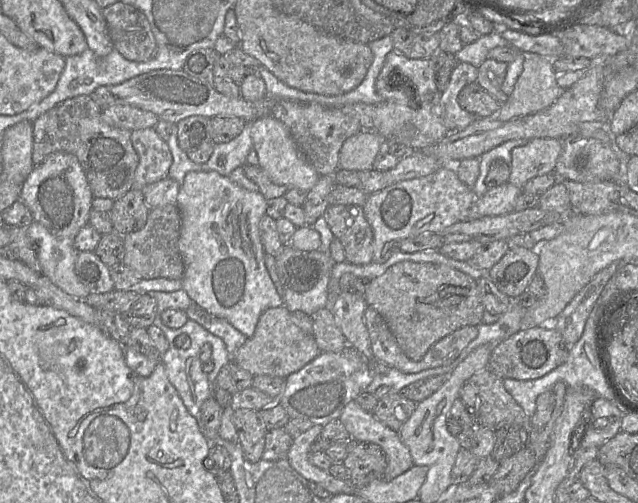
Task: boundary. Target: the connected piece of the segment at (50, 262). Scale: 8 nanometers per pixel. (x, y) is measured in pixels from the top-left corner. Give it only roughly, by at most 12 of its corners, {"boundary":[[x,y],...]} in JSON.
{"boundary":[[35,220],[26,230],[42,273],[65,293],[90,292],[75,273],[73,240],[56,238]]}

